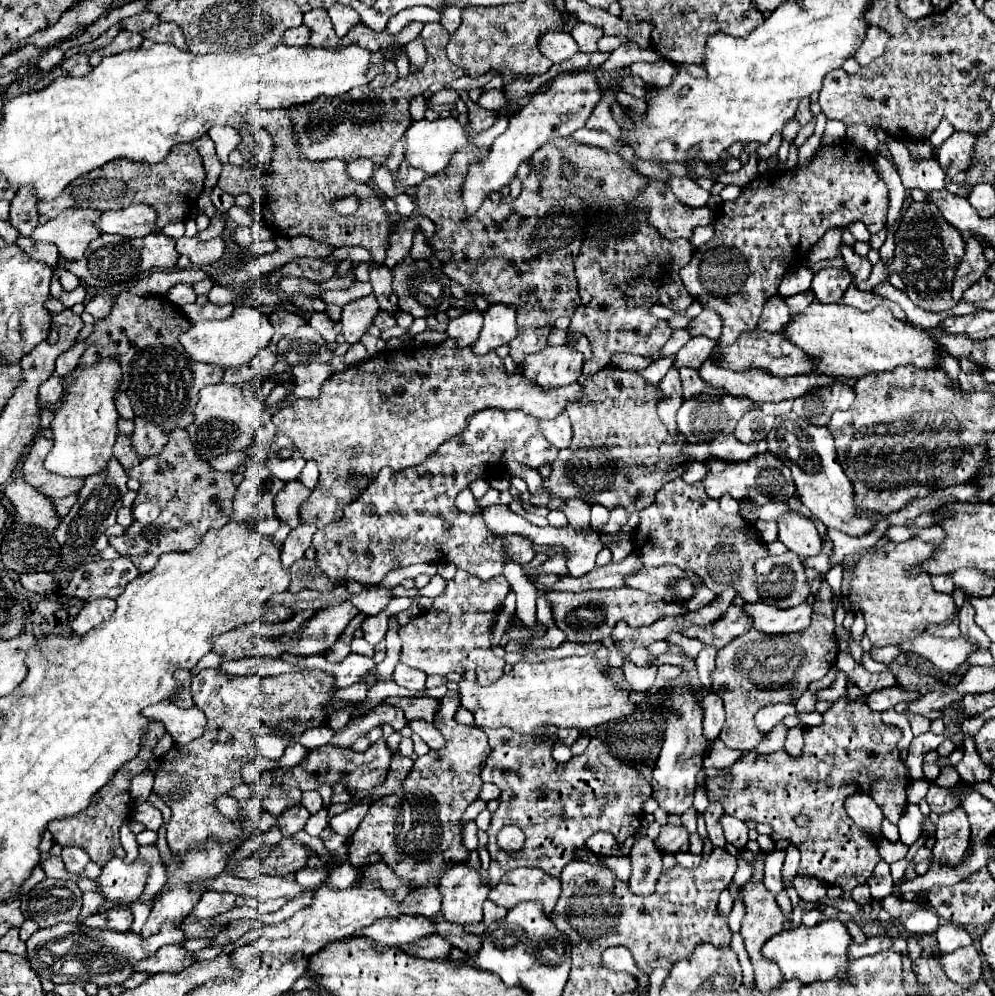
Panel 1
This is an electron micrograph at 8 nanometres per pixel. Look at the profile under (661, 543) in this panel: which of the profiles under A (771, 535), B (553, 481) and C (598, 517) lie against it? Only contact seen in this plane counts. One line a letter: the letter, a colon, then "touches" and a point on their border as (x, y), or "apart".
A: touches (759, 534)
B: touches (657, 492)
C: apart

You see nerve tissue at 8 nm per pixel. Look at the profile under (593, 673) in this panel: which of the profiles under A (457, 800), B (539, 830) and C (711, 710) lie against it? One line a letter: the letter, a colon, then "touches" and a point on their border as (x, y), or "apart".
A: touches (458, 699)
B: touches (509, 728)
C: apart

